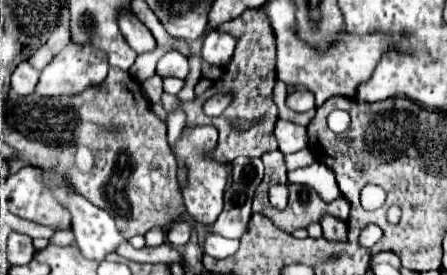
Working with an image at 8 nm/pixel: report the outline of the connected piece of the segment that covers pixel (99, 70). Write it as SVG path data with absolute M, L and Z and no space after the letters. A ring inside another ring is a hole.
M68 43L56 59L52 59L44 71L40 73L40 81L36 85L36 95L42 97L62 97L62 95L78 95L94 85L100 85L106 79L108 73L108 61L100 51L92 51L92 47L76 47L74 43Z

